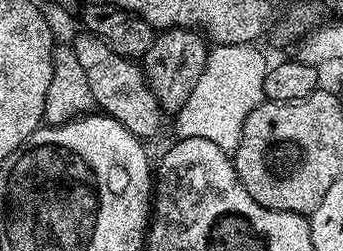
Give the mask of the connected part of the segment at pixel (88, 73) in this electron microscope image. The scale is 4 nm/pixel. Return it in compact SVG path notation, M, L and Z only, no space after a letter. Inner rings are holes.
M79 33L72 46L84 69L88 89L92 89L92 97L99 112L120 121L120 125L124 125L124 129L131 131L137 139L149 141L153 135L161 133L164 118L162 106L146 84L141 66L135 60L116 54L100 37L89 33Z

